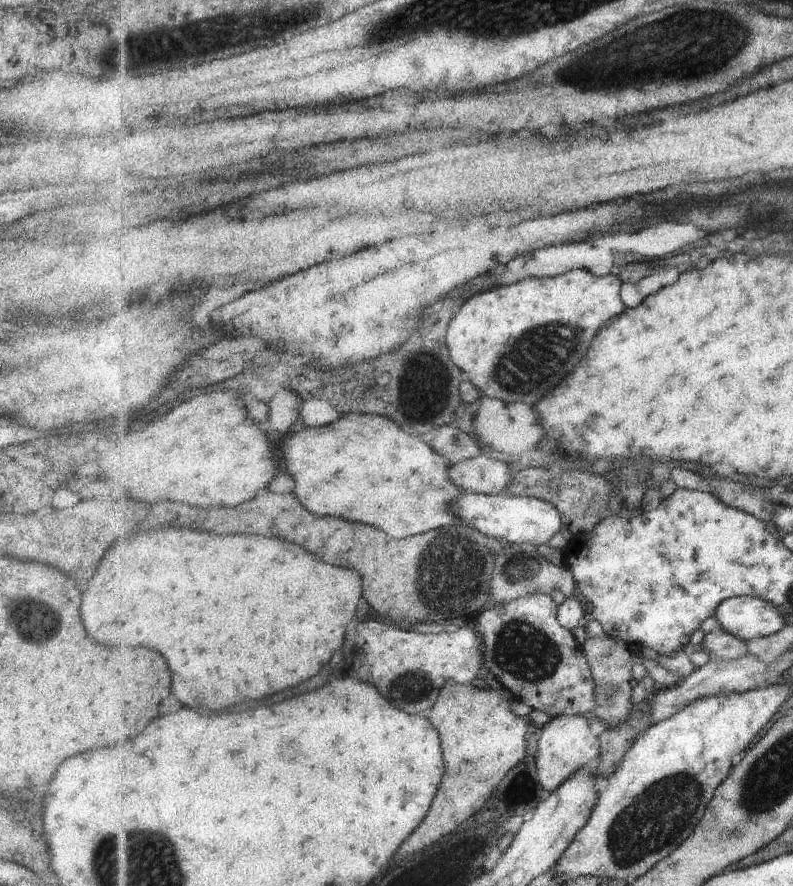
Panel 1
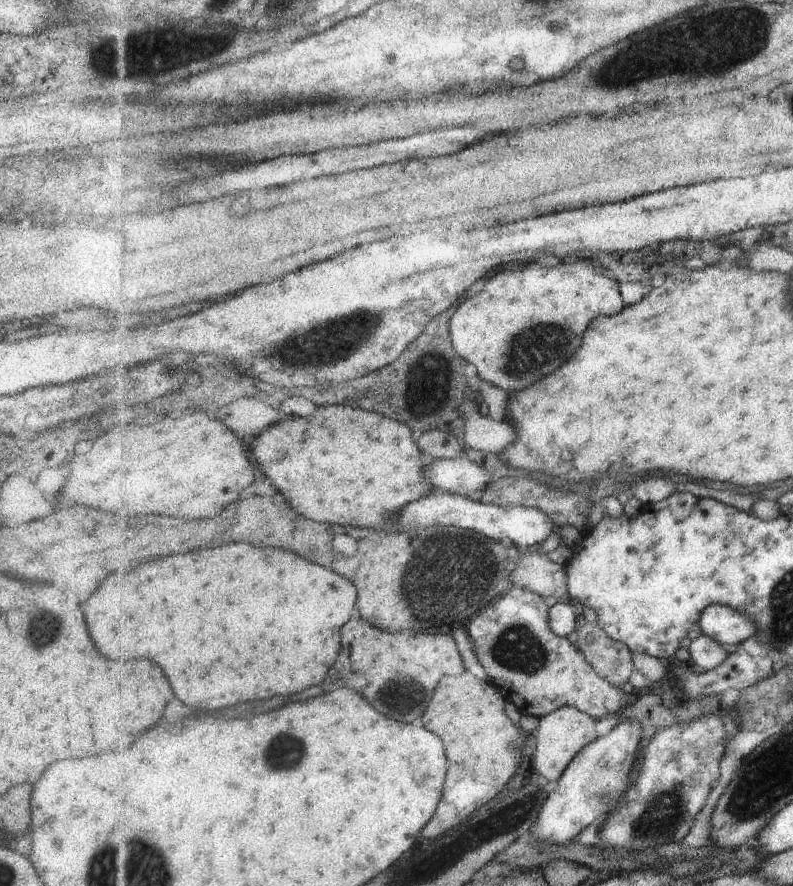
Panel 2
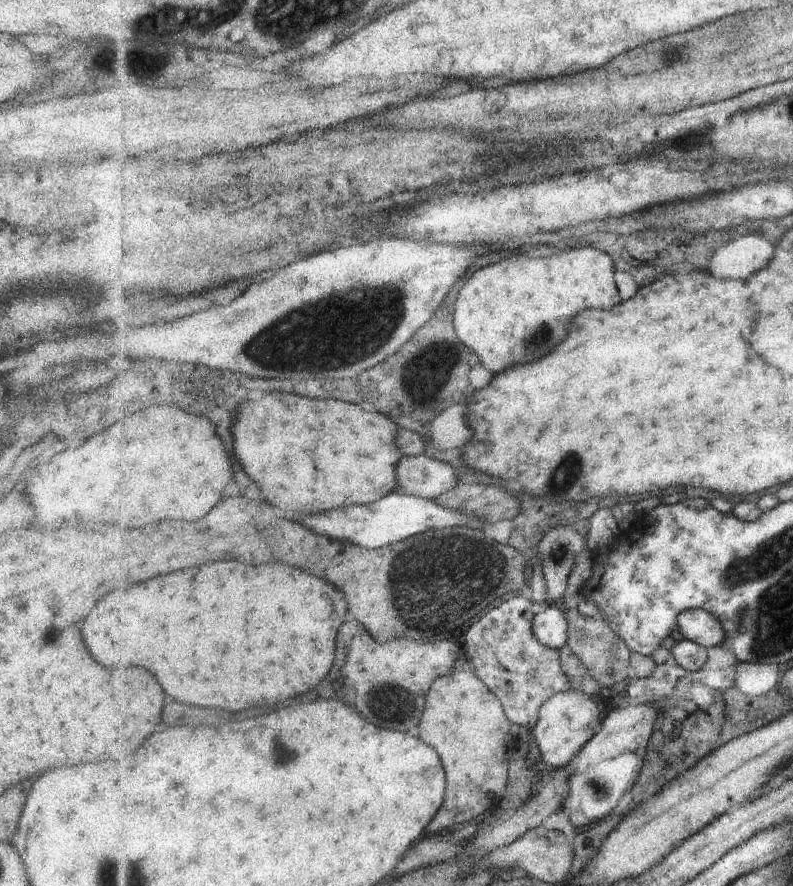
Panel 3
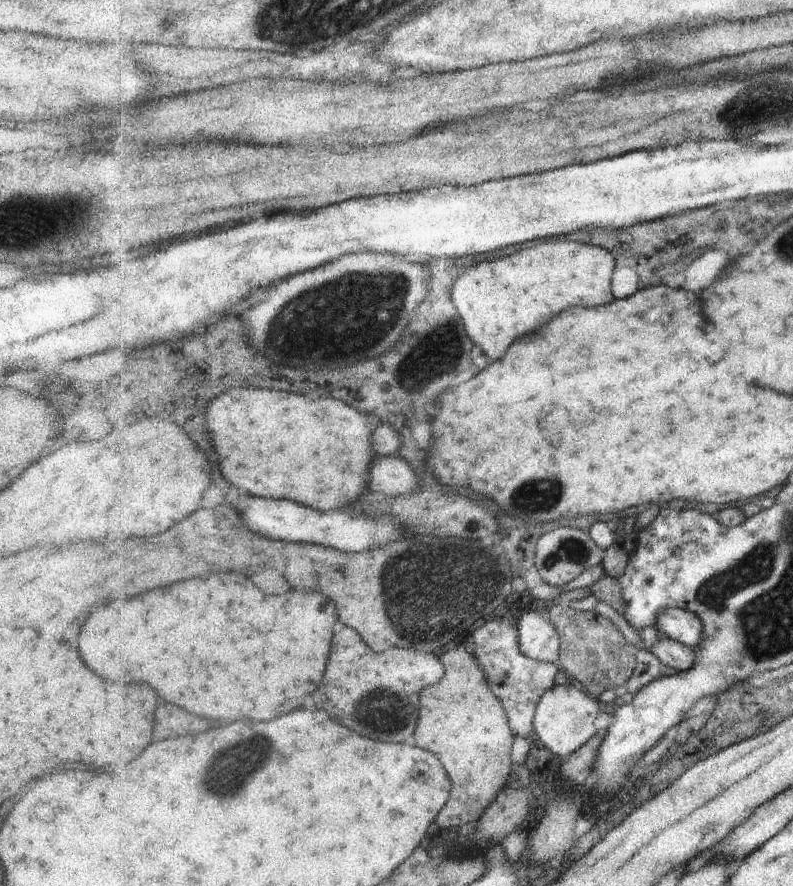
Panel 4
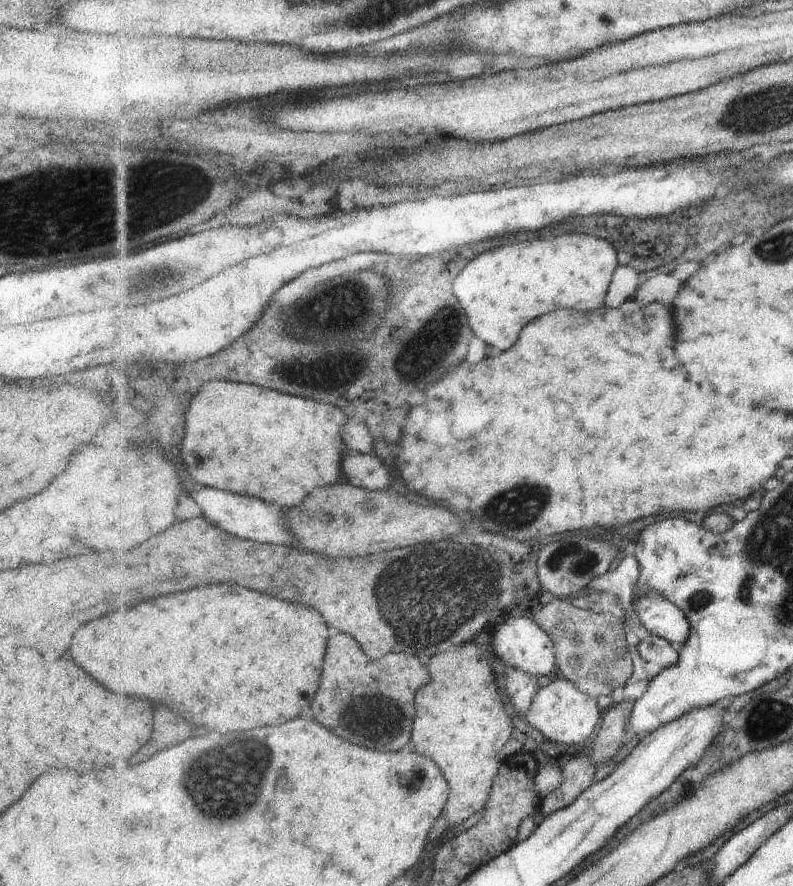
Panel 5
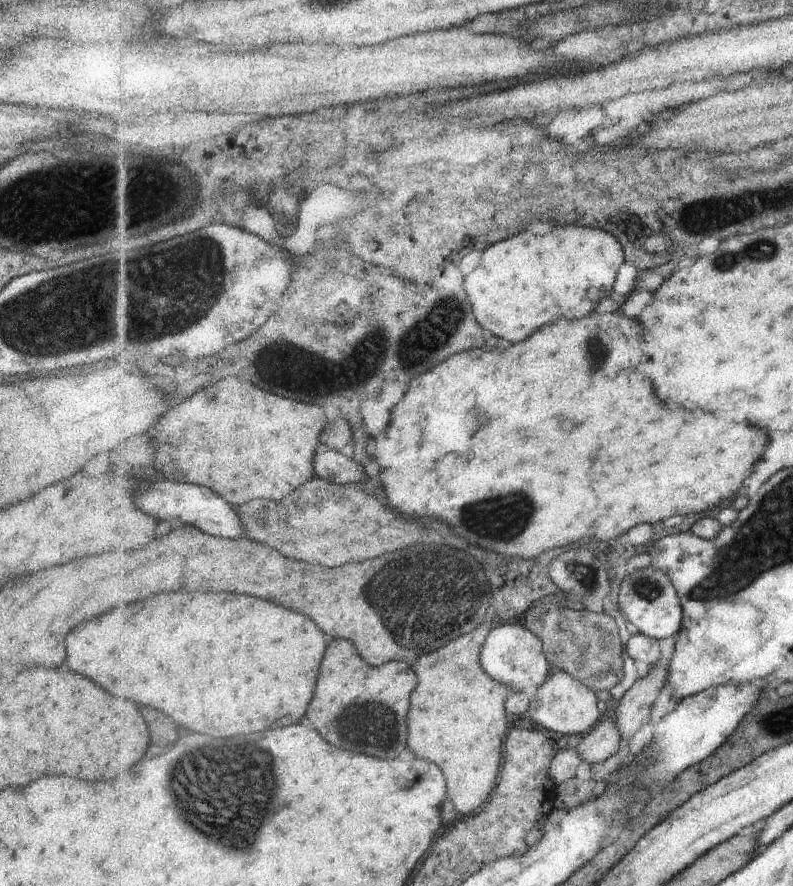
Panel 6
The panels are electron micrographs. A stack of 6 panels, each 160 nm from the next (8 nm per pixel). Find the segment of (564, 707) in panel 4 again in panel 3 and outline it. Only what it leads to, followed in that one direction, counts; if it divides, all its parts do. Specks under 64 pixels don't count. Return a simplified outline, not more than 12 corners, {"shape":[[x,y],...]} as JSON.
{"shape":[[567,691],[533,730],[549,769],[569,767],[601,732],[601,705]]}

